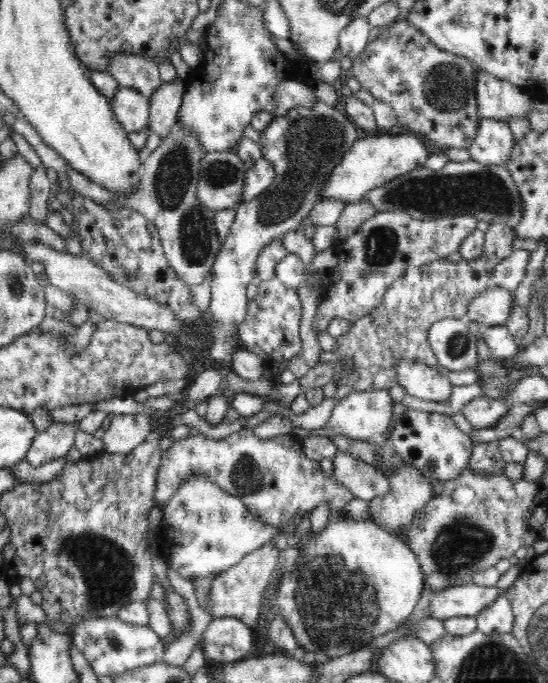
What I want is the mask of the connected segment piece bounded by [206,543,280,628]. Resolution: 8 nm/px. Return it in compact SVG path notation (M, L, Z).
M266 543L258 550L244 556L236 566L216 576L212 580L209 596L207 598L208 613L214 617L234 617L242 619L244 624L256 627L260 619L260 602L263 600L264 590L272 580L272 572L276 568L276 562L280 558L280 550L274 547L274 543Z

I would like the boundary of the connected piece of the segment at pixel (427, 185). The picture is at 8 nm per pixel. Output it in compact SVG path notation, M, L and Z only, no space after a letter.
M474 160L448 162L441 170L423 167L406 172L368 190L360 201L372 204L376 212L402 210L418 221L470 214L488 224L498 220L515 230L522 218L522 199L510 171L505 167L482 165Z

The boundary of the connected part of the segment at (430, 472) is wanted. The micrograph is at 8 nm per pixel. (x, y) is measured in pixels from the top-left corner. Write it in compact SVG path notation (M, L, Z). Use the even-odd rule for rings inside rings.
M414 410L405 411L394 420L388 438L402 460L414 465L422 476L434 482L448 482L460 476L466 469L474 446L471 436L459 430L450 415Z

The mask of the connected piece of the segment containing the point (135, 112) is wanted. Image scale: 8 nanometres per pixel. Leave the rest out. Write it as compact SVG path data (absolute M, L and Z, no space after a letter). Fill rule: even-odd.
M118 86L110 99L116 120L128 132L140 132L149 126L149 98L133 88Z

